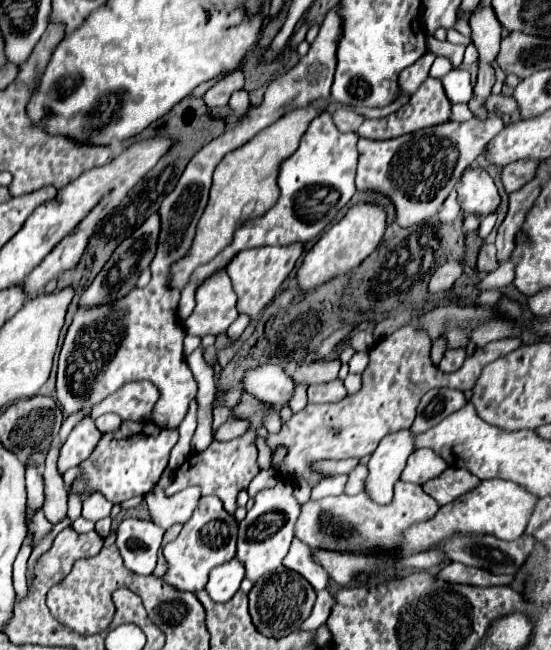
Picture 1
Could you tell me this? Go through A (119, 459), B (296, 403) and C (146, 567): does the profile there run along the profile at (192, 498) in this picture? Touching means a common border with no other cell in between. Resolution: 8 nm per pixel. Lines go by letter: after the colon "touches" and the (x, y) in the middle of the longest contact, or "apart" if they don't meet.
A: touches (149, 490)
B: apart
C: touches (157, 524)

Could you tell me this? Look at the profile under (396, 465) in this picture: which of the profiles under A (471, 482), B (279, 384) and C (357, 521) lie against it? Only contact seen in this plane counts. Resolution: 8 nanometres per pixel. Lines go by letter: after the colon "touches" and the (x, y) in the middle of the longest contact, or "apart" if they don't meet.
A: apart
B: apart
C: touches (378, 501)

